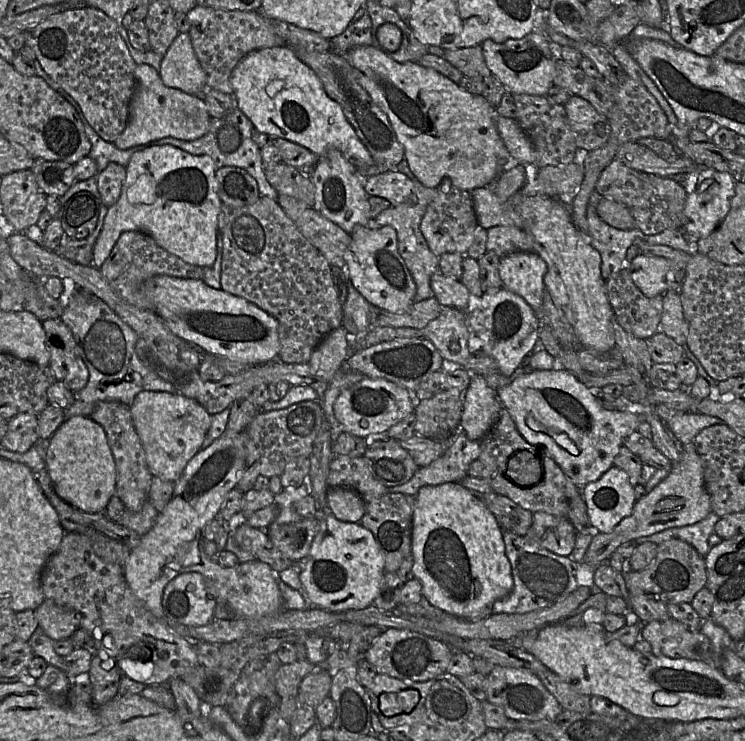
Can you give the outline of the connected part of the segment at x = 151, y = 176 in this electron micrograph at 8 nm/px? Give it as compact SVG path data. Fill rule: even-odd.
M170 144L153 145L133 153L126 166L126 179L120 197L108 207L102 230L95 242L92 266L102 266L123 232L139 231L151 236L160 247L184 262L203 268L211 267L216 260L218 216L222 209L216 169L208 155L192 155Z

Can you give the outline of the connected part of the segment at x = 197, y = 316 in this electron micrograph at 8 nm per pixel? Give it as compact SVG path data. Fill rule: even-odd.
M156 275L144 284L154 312L177 337L210 356L223 356L251 366L278 359L278 321L243 297L214 289L201 279Z

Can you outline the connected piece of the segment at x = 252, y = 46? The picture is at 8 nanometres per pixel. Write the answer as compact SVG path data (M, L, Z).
M201 5L187 13L189 34L199 63L206 73L206 88L233 96L230 76L235 66L249 53L277 46L285 46L269 19L260 11L214 9Z

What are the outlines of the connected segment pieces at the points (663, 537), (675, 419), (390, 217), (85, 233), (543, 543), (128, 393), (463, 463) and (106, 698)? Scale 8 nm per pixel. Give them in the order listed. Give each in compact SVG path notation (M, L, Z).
M711 511L706 518L695 524L684 527L669 528L649 536L637 538L635 542L636 545L645 542L653 542L656 545L660 545L670 539L680 539L693 546L704 558L710 549L708 539L711 534L714 533L715 524L720 518L721 517Z
M675 413L665 425L681 444L687 445L693 443L695 436L704 428L722 423L721 419L710 415Z
M389 170L381 174L366 177L363 182L364 189L370 196L378 196L389 201L389 208L383 210L371 220L368 227L378 228L391 226L395 229L398 241L398 252L405 261L416 285L414 301L418 302L434 296L430 286L431 277L439 270L439 257L428 247L421 232L420 224L427 206L436 195L437 188L429 188L417 179L410 179L396 170Z
M79 191L73 194L61 209L60 220L65 237L85 239L94 231L101 201L92 193Z
M539 511L533 513L533 522L525 537L554 554L569 557L576 534L568 519Z
M74 284L68 285L66 294L60 319L72 332L79 354L89 371L89 379L82 390L74 392L74 402L64 410L64 420L73 416L90 417L96 404L102 401L119 401L131 405L142 391L177 393L171 383L141 362L135 352L138 335L105 302Z
M459 429L454 439L447 444L445 453L430 465L420 467L409 481L388 487L390 493L403 493L415 497L423 486L437 486L447 482L460 482L468 476L470 464L478 459L480 441L469 439Z
M97 642L91 649L93 654L91 667L87 672L90 676L92 685L92 696L94 704L102 706L118 695L122 672L116 663L110 670L105 670L102 666L102 660L99 656L101 642Z

